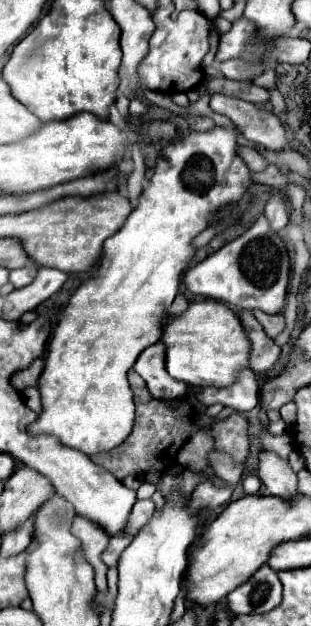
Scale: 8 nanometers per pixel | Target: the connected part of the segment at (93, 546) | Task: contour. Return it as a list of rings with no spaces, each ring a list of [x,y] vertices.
[[[76,516],[74,522],[72,522],[72,534],[80,540],[80,552],[82,552],[82,556],[94,568],[96,588],[98,590],[106,590],[106,572],[108,572],[108,568],[104,566],[100,554],[104,552],[104,546],[108,546],[110,536],[104,534],[100,530],[100,526],[96,526],[96,522],[80,518],[80,516]]]

